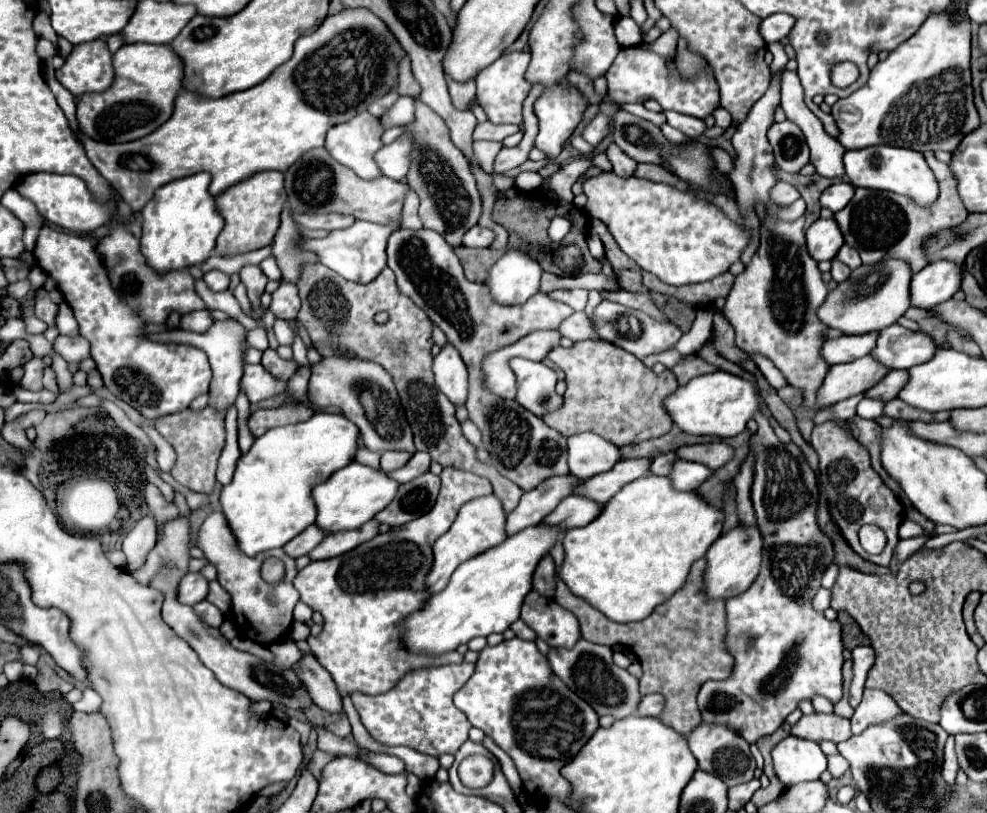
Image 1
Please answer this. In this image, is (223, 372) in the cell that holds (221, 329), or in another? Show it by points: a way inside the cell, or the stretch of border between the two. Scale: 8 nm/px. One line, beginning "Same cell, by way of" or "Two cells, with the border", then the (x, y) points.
Same cell, by way of (232, 358)

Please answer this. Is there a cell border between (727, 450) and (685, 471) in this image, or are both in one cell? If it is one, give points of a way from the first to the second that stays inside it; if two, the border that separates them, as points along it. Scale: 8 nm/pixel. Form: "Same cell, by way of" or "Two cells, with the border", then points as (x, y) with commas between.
Two cells, with the border (681, 459), (690, 462), (699, 462), (705, 464), (706, 466), (709, 466), (712, 470), (715, 470), (716, 472)

